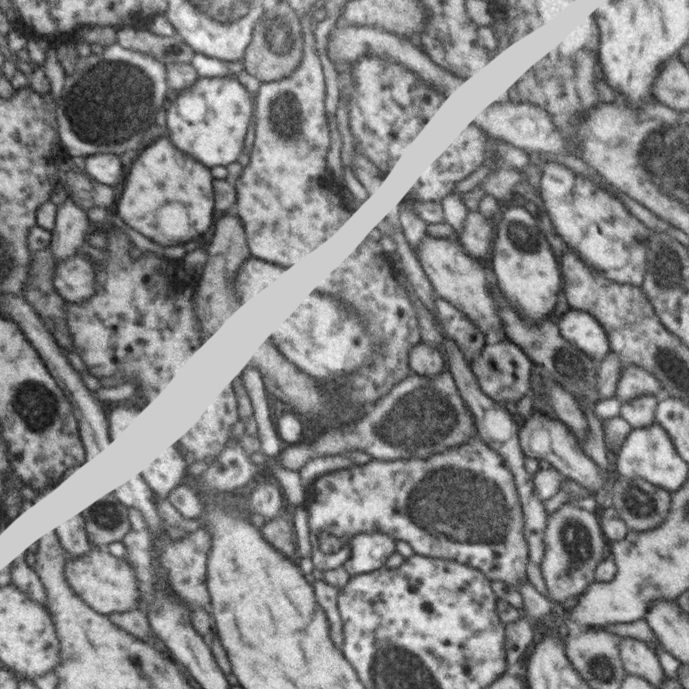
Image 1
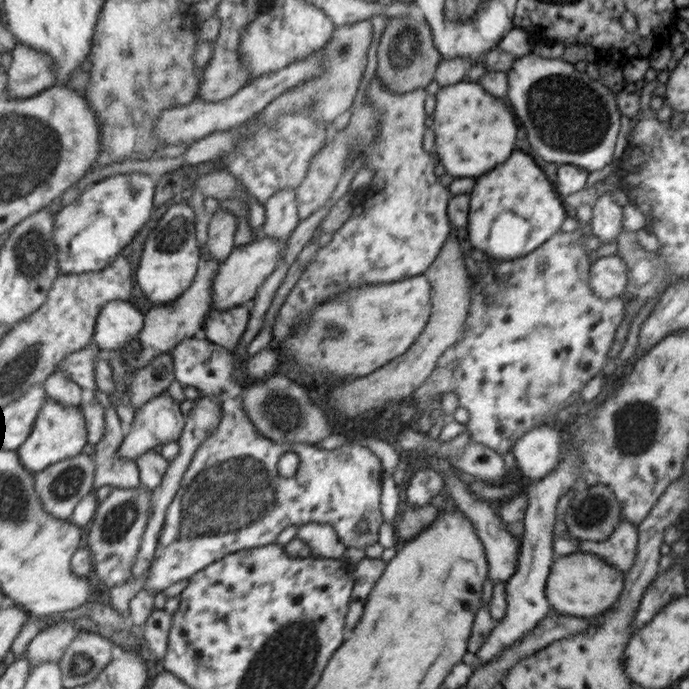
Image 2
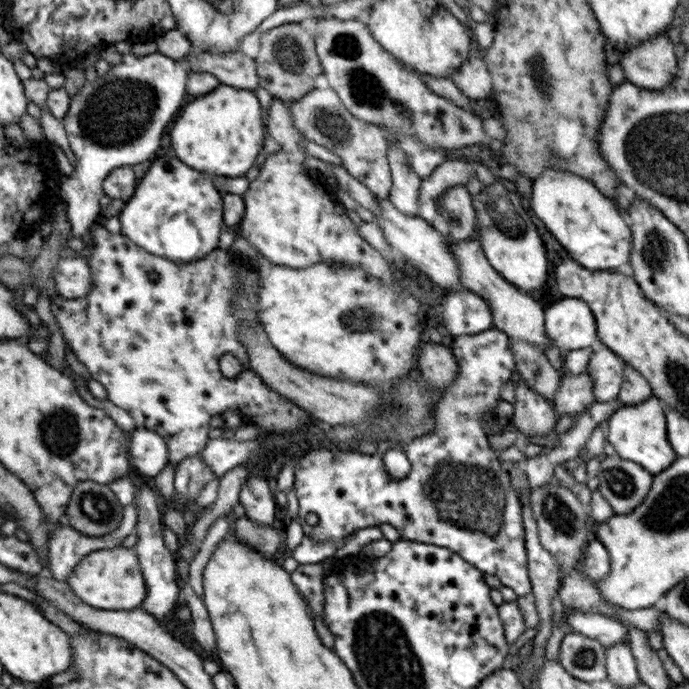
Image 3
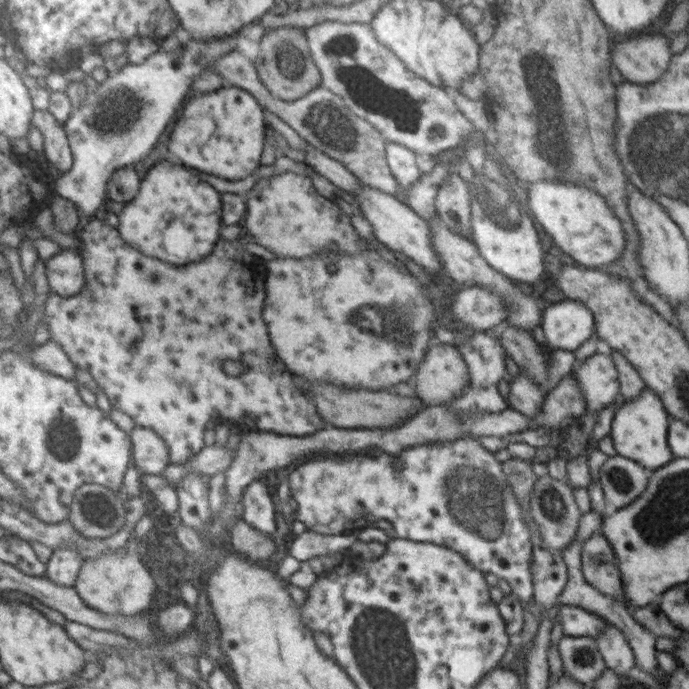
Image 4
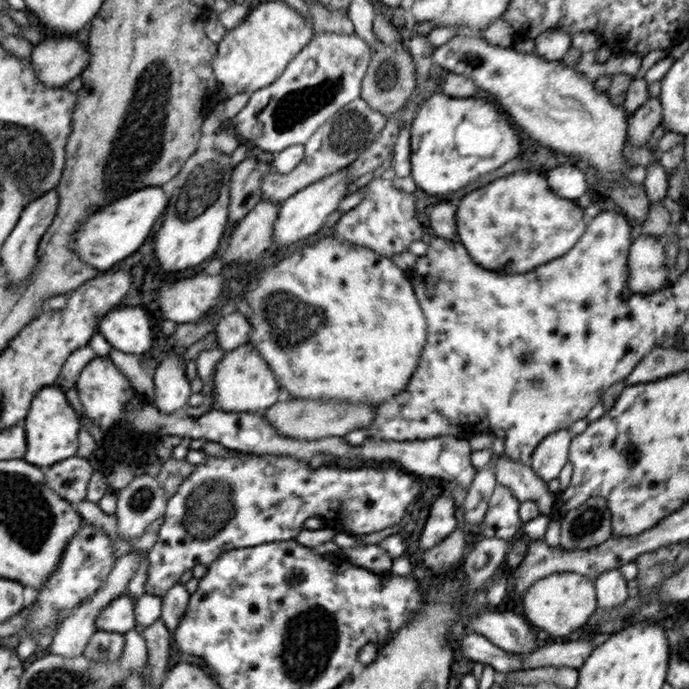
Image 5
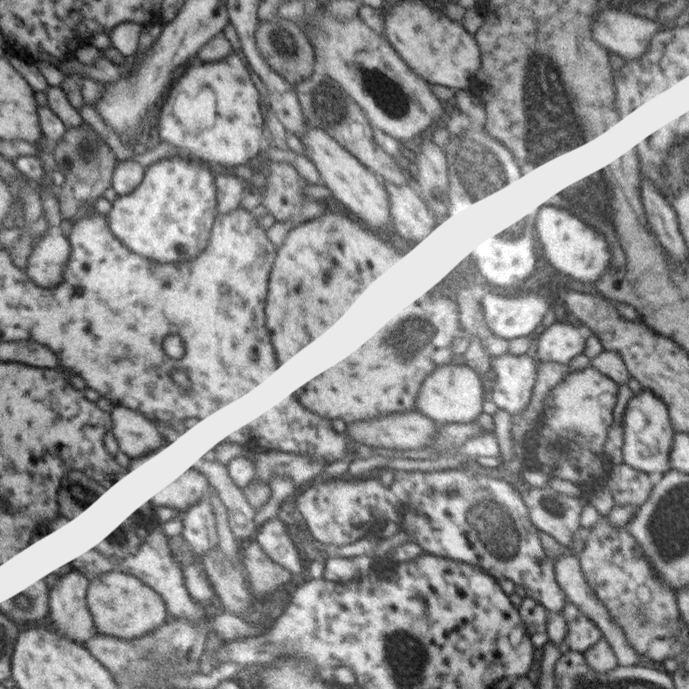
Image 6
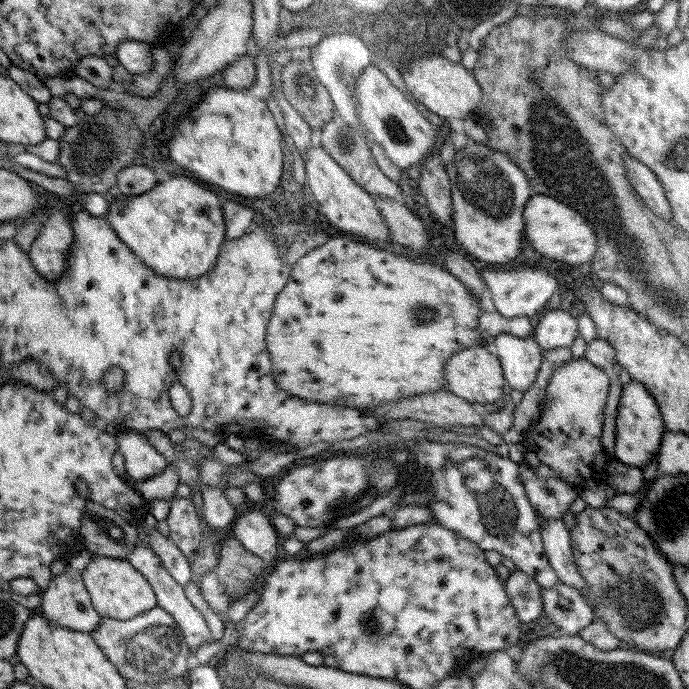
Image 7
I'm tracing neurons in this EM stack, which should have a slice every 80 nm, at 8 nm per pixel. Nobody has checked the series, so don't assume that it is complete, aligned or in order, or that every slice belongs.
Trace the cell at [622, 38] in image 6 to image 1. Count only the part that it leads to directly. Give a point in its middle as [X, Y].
[675, 87]

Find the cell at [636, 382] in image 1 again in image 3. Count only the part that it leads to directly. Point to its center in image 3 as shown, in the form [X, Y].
[607, 370]

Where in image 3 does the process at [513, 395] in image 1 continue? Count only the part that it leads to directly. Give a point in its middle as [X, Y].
[458, 496]

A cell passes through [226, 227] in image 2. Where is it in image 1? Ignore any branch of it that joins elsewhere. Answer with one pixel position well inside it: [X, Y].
[478, 237]

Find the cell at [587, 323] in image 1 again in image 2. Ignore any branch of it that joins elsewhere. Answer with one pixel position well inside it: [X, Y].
[119, 322]

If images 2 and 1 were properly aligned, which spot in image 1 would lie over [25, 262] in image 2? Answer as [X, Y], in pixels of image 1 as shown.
[673, 273]

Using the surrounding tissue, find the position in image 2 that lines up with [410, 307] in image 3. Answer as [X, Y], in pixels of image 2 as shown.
[274, 318]

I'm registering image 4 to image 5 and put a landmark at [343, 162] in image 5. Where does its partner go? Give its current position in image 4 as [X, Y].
[339, 157]

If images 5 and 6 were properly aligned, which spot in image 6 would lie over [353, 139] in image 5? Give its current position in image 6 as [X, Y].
[320, 112]

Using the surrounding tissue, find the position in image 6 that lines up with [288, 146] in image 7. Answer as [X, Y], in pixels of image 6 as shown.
[271, 109]

